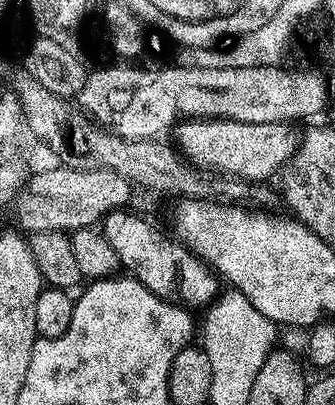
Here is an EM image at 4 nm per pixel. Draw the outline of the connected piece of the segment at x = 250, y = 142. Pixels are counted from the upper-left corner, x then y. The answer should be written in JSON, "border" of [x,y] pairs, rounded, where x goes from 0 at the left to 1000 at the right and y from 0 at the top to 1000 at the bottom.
{"border":[[[594,294],[567,326],[567,348],[555,356],[552,383],[564,402],[597,415],[627,415],[681,435],[707,435],[713,444],[794,449],[806,432],[833,415],[851,417],[869,390],[890,378],[896,326],[875,304],[755,306],[701,296],[627,299]]]}

